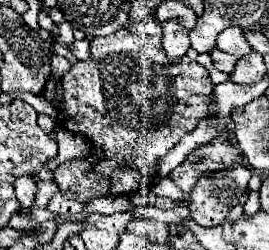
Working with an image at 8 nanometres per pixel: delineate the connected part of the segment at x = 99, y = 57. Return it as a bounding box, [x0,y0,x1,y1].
[54,18,210,202]

